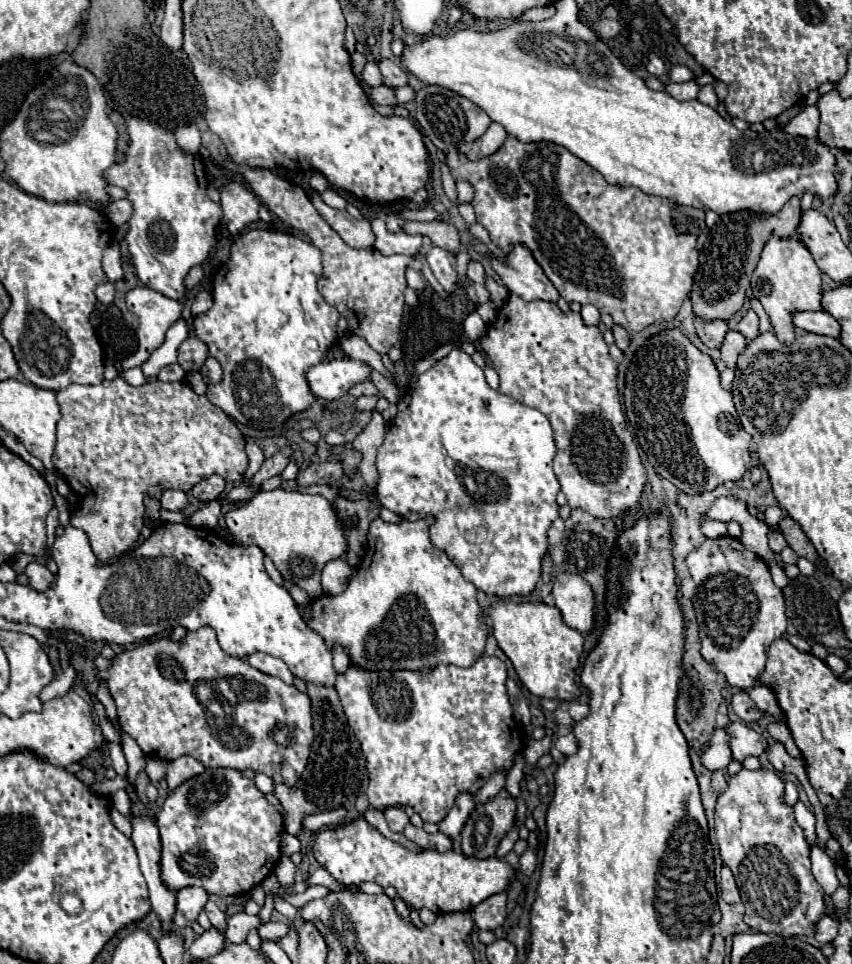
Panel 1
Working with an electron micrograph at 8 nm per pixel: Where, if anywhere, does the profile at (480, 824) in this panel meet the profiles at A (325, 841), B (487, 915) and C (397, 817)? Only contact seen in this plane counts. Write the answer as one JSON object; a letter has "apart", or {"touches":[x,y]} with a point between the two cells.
{"A":{"touches":[476,856]},"B":"apart","C":"apart"}

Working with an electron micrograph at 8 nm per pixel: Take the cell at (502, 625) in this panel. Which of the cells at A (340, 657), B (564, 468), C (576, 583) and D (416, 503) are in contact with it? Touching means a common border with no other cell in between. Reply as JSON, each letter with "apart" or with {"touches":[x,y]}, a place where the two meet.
{"A":"apart","B":"apart","C":{"touches":[565,622]},"D":{"touches":[507,597]}}

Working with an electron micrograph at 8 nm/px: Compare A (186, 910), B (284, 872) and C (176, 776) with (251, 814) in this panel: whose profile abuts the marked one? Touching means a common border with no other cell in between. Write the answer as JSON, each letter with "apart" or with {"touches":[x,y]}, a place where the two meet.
{"A":{"touches":[193,886]},"B":{"touches":[276,862]},"C":{"touches":[188,778]}}

